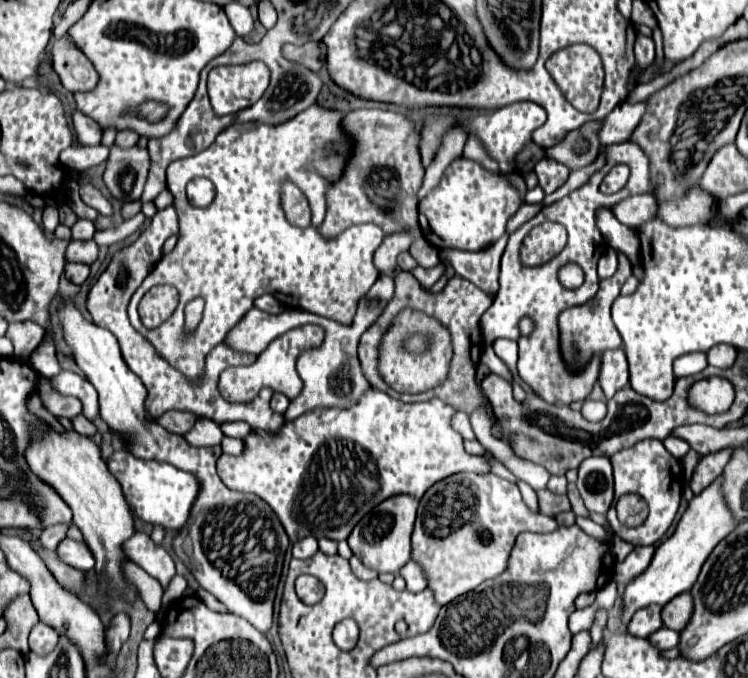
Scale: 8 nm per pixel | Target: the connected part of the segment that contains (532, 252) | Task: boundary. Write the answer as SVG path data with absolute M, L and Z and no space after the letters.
M552 221L542 223L526 235L520 251L522 263L530 267L544 265L564 249L564 243L566 243L566 231L562 225Z

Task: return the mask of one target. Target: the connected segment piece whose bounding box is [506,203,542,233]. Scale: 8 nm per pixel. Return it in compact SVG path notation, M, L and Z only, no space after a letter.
M522 203L520 209L512 215L512 219L508 219L508 223L506 223L506 233L514 233L520 225L524 225L526 221L530 221L540 209L542 209L542 205L528 205L528 203Z

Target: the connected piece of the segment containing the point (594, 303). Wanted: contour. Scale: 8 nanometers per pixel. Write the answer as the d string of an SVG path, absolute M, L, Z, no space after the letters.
M618 251L618 259L620 259L618 261L618 271L610 279L600 281L598 293L588 303L584 303L580 307L566 309L560 315L560 347L562 347L564 361L568 363L568 367L572 371L580 371L596 353L602 353L606 349L622 347L622 337L620 337L618 329L612 323L610 307L612 307L614 299L620 295L620 287L624 285L624 281L632 275L632 265L630 265L628 257L622 255L620 251Z

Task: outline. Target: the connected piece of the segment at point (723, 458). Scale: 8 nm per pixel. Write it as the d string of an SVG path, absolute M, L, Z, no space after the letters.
M732 447L728 449L722 449L722 451L716 451L716 453L710 453L710 455L704 455L694 471L694 477L690 481L690 487L694 491L694 495L698 495L702 489L706 489L718 475L720 471L724 471L726 463L730 461L732 457Z

